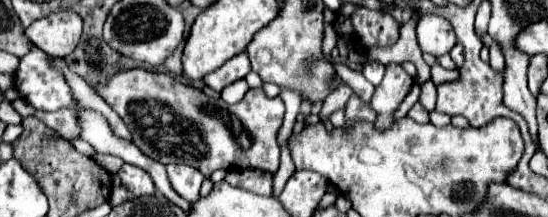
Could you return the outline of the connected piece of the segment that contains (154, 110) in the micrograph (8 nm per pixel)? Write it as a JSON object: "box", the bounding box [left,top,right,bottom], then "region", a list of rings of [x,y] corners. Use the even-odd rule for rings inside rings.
{"box":[92,67,284,177],"region":[[[140,67],[120,71],[112,75],[106,83],[92,85],[94,91],[106,99],[106,103],[122,117],[134,137],[134,145],[144,151],[144,155],[168,163],[186,163],[196,167],[204,177],[210,177],[216,169],[232,169],[232,167],[252,167],[268,173],[276,173],[280,165],[280,147],[276,141],[278,129],[284,119],[284,101],[280,97],[268,99],[262,89],[250,89],[244,99],[236,105],[228,105],[222,99],[212,101],[200,89],[190,87],[166,73],[152,73]]]}

